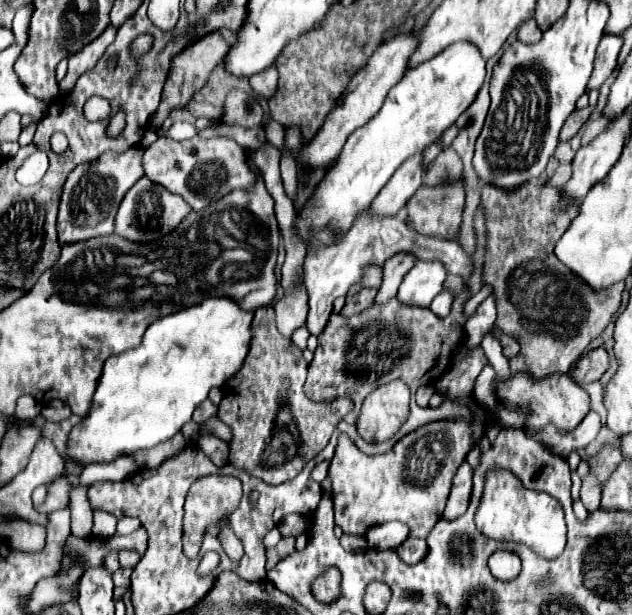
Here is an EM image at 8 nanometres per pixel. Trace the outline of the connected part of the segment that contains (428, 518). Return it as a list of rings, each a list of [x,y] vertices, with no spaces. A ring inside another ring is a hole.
[[[476,347],[466,359],[454,361],[436,381],[438,391],[446,391],[448,397],[458,397],[458,401],[470,405],[474,419],[468,425],[464,425],[464,421],[438,421],[424,425],[424,429],[416,429],[402,437],[386,455],[366,455],[346,433],[338,435],[338,447],[330,463],[328,479],[332,481],[336,523],[344,533],[364,535],[364,531],[372,525],[400,521],[410,527],[410,537],[428,537],[442,517],[458,465],[470,451],[470,445],[476,443],[476,439],[486,431],[486,425],[492,421],[490,413],[472,399],[474,381],[484,365],[486,357],[482,355],[482,349]],[[412,481],[416,481],[416,485],[412,485]]]

